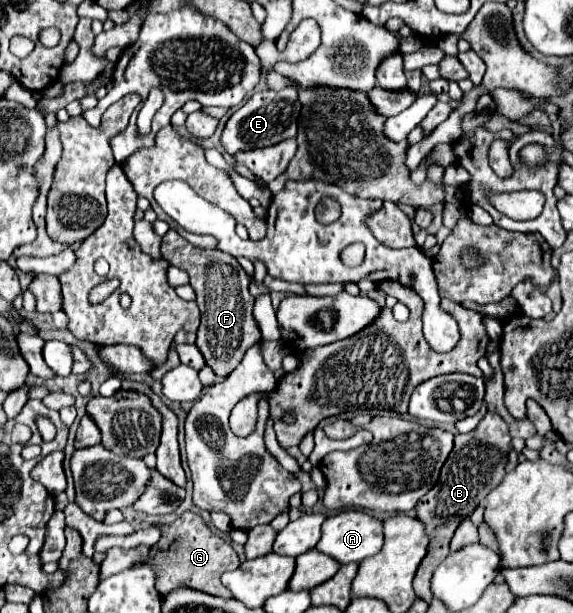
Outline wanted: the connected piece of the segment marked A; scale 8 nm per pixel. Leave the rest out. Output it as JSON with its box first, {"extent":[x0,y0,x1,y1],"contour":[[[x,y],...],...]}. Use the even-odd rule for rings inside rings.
{"extent":[317,511,383,565],"contour":[[[341,511],[333,517],[327,517],[325,523],[321,525],[321,539],[317,543],[317,549],[323,551],[325,555],[333,557],[337,563],[347,565],[347,563],[361,563],[363,559],[379,553],[383,547],[383,529],[381,521],[373,519],[367,513],[361,511]]]}

